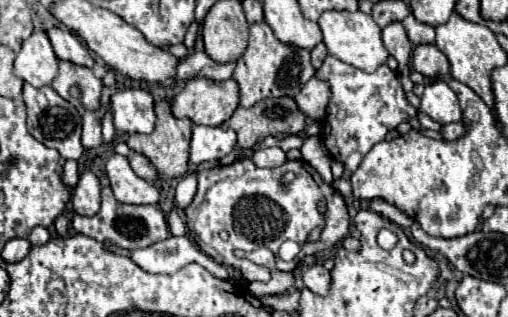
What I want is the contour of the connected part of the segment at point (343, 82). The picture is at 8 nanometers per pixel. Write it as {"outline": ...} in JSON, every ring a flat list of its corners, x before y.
{"outline":[[326,56,322,66,314,74,316,78,330,84,330,112,324,124,322,142,330,156,344,164,346,170,356,170,362,158,370,152,370,148,384,140,384,136,394,130,408,116,414,116,416,110,408,104,402,84,394,70,386,64,380,66,374,74,366,74,350,64,340,62,334,56]]}

